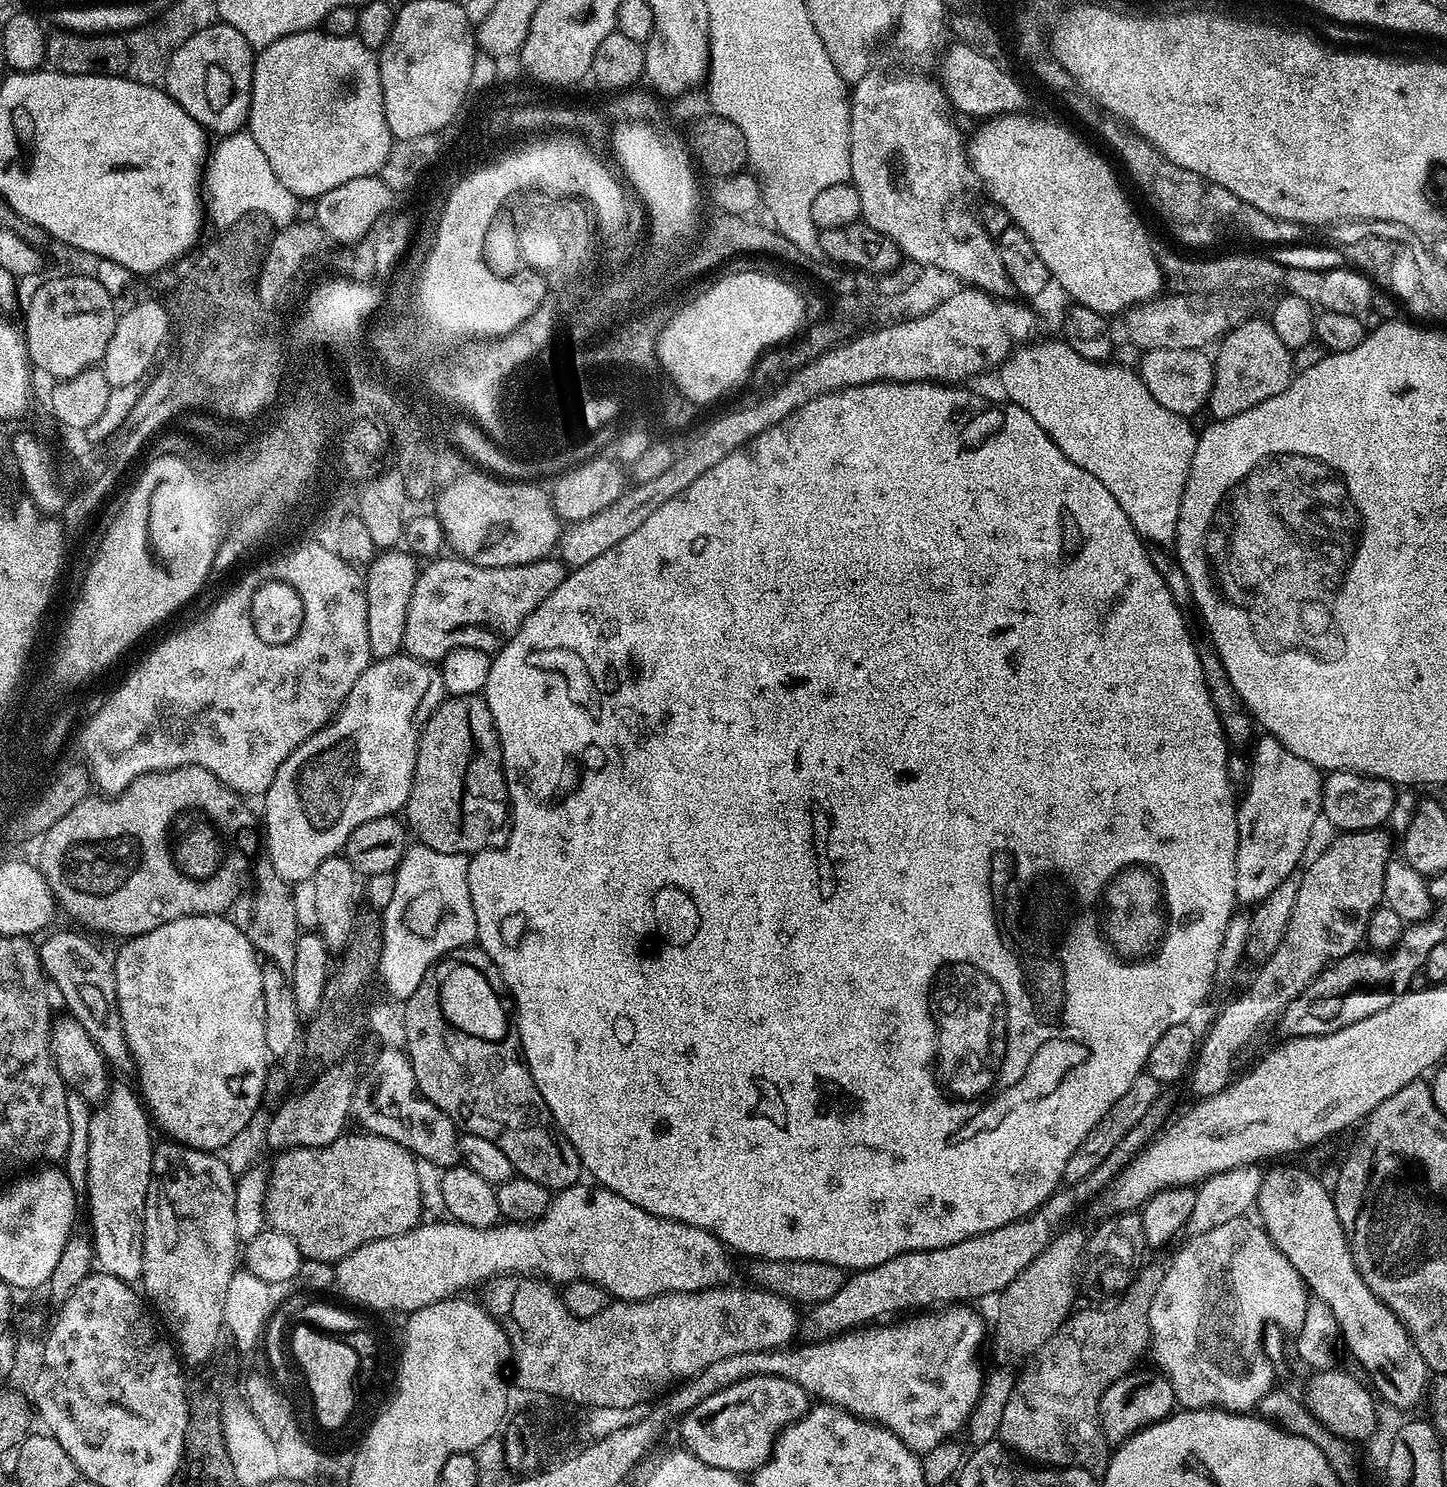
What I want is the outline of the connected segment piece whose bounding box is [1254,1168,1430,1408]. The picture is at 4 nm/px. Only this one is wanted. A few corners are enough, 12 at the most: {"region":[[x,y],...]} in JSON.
{"region":[[1280,1168],[1254,1205],[1338,1318],[1379,1399],[1412,1408],[1428,1363],[1354,1266],[1319,1175]]}

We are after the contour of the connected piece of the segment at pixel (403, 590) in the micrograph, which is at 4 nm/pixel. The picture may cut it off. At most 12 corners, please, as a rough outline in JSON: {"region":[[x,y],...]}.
{"region":[[381,551],[365,571],[373,659],[398,654],[417,559]]}

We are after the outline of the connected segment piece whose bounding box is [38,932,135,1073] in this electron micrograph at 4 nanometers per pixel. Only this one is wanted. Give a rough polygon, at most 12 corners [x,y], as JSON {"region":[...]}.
{"region":[[56,932],[40,964],[116,1071],[135,1069],[113,961]]}

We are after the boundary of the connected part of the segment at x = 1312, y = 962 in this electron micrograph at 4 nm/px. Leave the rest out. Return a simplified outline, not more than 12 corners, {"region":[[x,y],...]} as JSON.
{"region":[[1384,830],[1345,832],[1299,877],[1278,950],[1203,1033],[1196,1098],[1263,1024],[1357,951],[1384,899]]}

